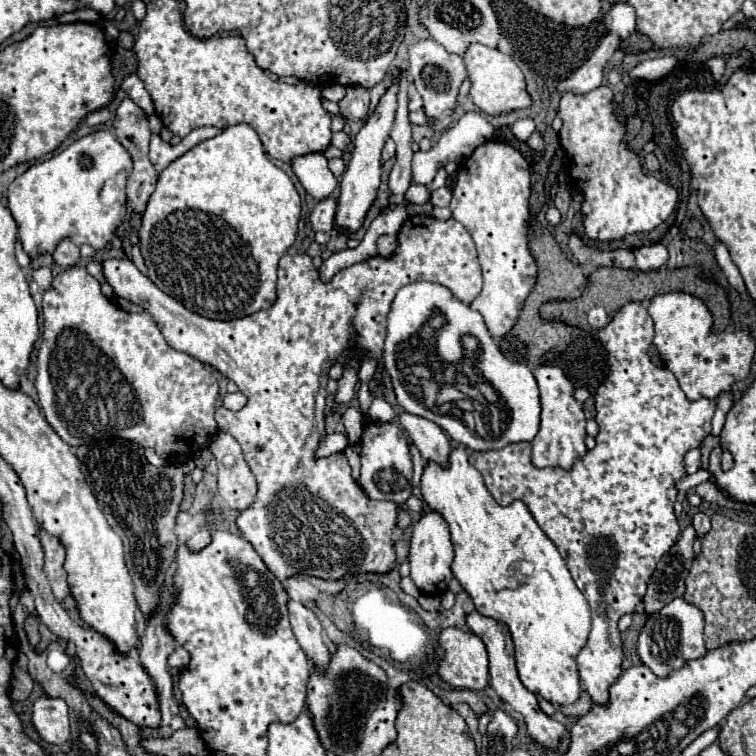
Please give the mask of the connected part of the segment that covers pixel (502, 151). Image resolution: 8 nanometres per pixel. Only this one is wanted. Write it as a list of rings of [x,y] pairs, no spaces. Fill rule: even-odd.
[[[486,142],[458,168],[452,188],[452,218],[472,236],[482,266],[484,286],[470,304],[478,310],[492,338],[504,338],[518,322],[524,300],[538,278],[536,258],[528,250],[530,230],[530,166],[514,146],[506,142]]]

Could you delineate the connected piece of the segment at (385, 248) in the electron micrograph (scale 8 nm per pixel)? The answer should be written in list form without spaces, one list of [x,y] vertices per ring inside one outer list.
[[[380,236],[378,238],[378,256],[382,258],[390,258],[392,254],[396,254],[396,236]]]

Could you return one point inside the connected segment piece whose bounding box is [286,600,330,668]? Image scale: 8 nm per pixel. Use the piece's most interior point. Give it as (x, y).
(310, 635)

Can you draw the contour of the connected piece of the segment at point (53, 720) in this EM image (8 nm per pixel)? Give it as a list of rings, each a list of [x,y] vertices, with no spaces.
[[[38,698],[32,710],[32,724],[46,744],[60,746],[70,738],[68,706],[60,698]]]

